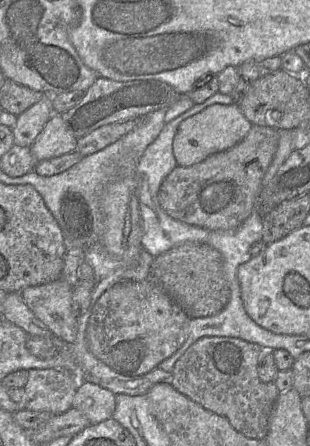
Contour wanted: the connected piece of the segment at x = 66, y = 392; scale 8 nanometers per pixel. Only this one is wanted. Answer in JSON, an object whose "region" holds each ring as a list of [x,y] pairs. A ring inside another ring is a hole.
{"region":[[[30,369],[19,407],[53,415],[64,413],[72,407],[76,391],[83,382],[86,381],[80,381],[66,369]]]}

